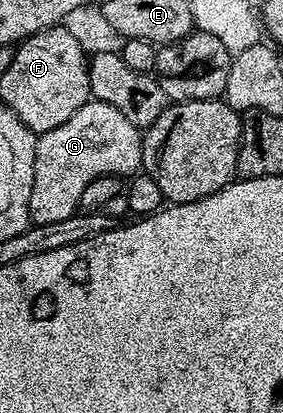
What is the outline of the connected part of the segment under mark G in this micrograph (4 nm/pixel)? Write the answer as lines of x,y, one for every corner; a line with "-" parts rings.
87,101
68,123
37,134
34,182
30,196
30,219
35,225
57,223
79,212
80,195
92,179
112,175
123,179
142,169
143,130
116,107
103,101

